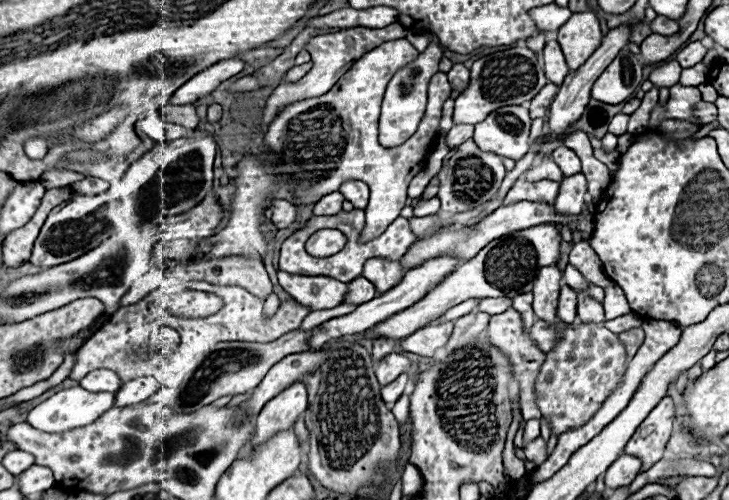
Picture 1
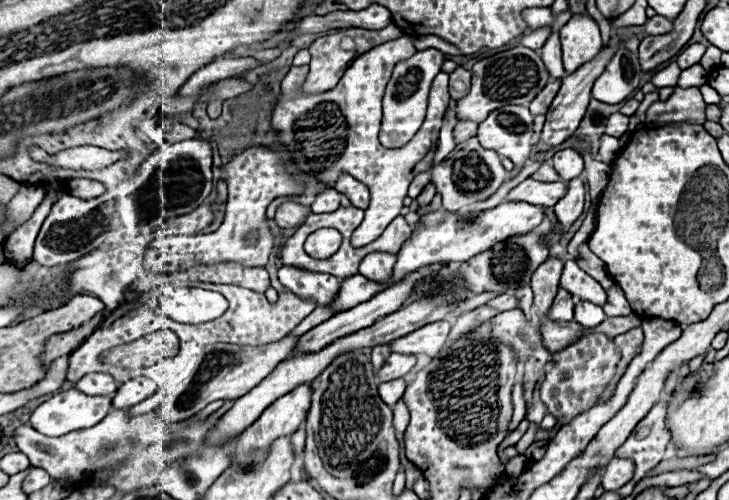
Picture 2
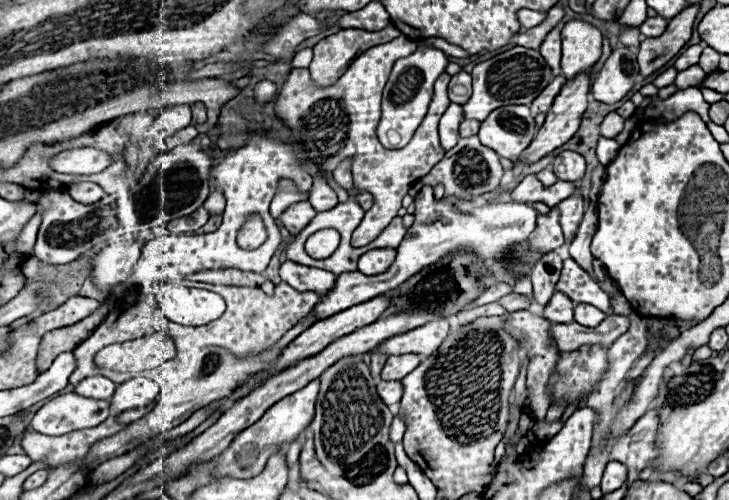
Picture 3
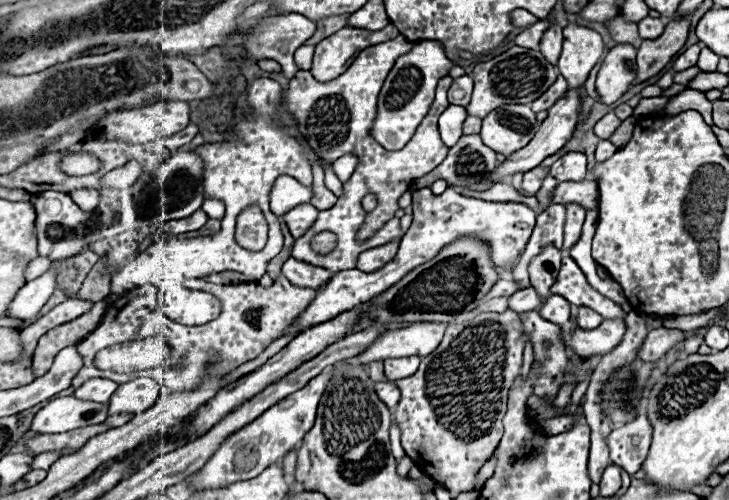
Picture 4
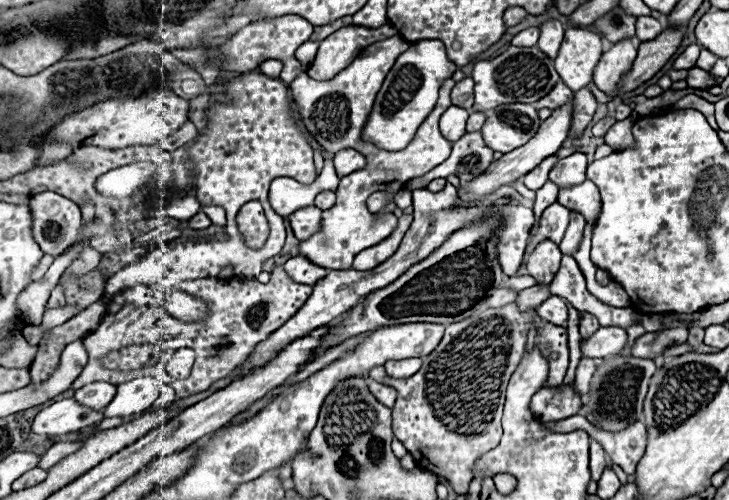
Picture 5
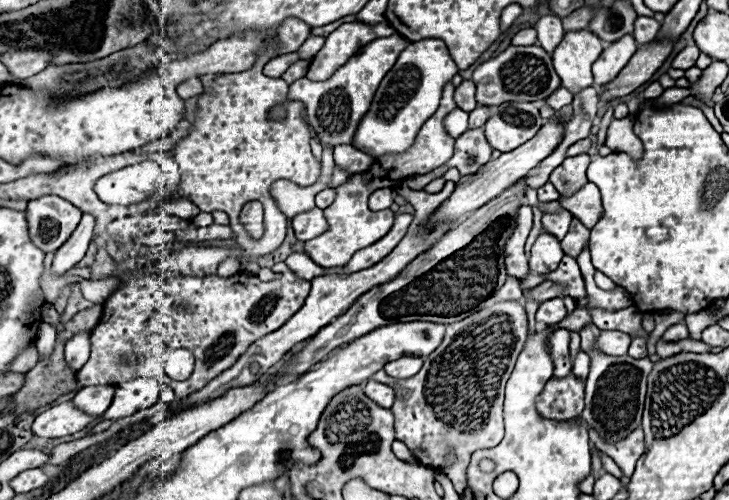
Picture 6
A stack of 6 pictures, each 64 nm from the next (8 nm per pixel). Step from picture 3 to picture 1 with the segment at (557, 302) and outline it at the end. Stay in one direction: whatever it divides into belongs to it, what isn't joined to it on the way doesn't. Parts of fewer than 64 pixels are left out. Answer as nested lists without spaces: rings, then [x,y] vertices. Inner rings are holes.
[[[566,284],[560,290],[558,318],[562,318],[562,322],[574,322],[576,318],[576,292]]]

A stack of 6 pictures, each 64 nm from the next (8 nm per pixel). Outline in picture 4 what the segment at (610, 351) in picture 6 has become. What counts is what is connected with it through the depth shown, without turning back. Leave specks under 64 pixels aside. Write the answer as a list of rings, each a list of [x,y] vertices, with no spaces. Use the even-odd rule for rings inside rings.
[[[604,320],[594,330],[582,330],[576,326],[576,330],[562,330],[562,342],[568,350],[580,354],[580,356],[594,356],[594,354],[606,354],[618,342],[622,340],[622,334],[626,332],[624,320]]]

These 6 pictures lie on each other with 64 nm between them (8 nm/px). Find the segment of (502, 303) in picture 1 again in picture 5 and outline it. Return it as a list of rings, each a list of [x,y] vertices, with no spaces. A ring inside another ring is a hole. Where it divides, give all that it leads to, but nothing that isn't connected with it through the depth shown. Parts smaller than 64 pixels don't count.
[[[532,286],[532,288],[526,288],[522,292],[518,292],[518,298],[516,298],[516,304],[522,312],[528,312],[528,310],[536,310],[546,298],[550,298],[550,292],[548,292],[548,286],[546,288],[540,288],[540,286]]]

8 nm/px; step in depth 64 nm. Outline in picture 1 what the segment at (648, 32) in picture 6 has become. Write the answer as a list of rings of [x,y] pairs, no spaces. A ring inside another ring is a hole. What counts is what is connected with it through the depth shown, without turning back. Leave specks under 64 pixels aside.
[[[656,16],[656,20],[650,24],[650,28],[652,28],[654,34],[662,34],[662,36],[672,36],[680,30],[676,20],[670,20],[670,18],[664,18],[664,16]]]

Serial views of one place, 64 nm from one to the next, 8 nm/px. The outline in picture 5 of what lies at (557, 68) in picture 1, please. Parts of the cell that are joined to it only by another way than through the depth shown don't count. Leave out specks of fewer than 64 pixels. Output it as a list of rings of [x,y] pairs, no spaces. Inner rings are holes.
[[[548,20],[540,26],[540,40],[538,40],[538,48],[550,58],[554,60],[558,54],[558,48],[562,44],[564,38],[564,26],[558,20]]]

